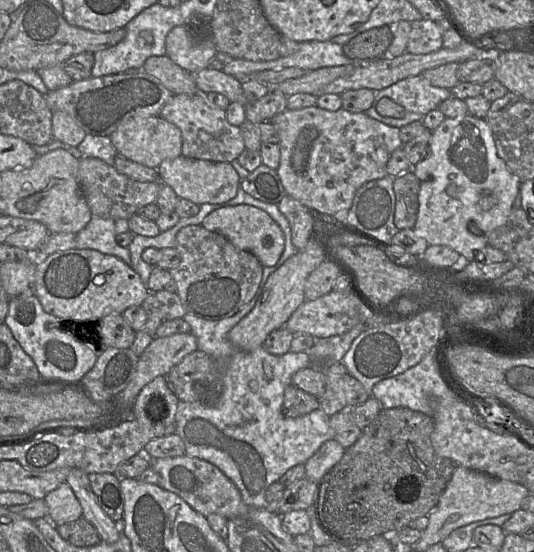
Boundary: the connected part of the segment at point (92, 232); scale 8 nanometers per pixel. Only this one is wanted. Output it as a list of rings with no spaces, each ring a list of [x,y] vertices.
[[[92,215],[89,223],[76,234],[75,248],[94,249],[113,255],[131,266],[130,251],[116,242],[115,220]]]

